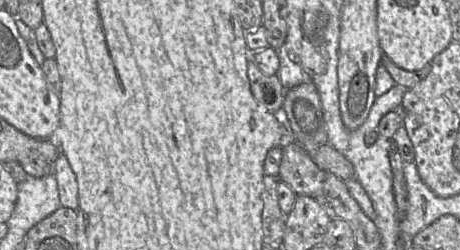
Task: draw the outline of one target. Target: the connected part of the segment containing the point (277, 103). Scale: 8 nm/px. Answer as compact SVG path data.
M249 61L248 78L251 92L259 104L269 112L283 112L284 88L277 75L265 75Z

